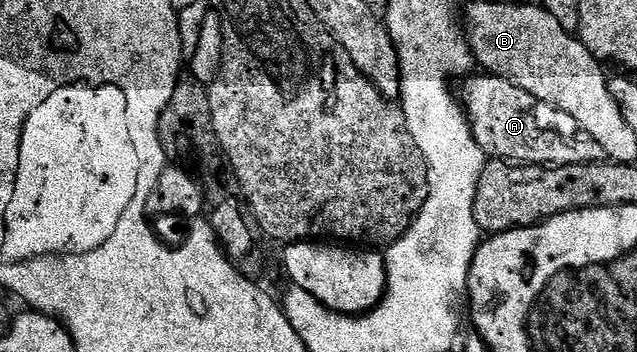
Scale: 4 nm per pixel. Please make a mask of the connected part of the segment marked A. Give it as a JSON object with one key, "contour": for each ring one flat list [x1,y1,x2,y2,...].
{"contour":[[480,73,469,83,469,103,467,114,473,128,473,135,486,156,497,161,532,165,535,167,562,167,563,165,579,165,577,159,565,159,565,155,553,155,553,159,545,159,545,151,553,147,577,147,577,143,585,143,585,147,597,147,597,151,585,151,585,155,593,155,593,163,602,162,606,158,603,145,591,137,583,125,571,113,559,109,542,99,536,99,527,89,519,89,509,79,501,75]]}

